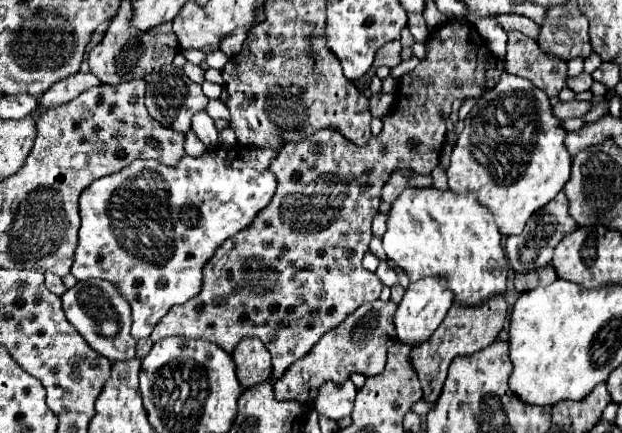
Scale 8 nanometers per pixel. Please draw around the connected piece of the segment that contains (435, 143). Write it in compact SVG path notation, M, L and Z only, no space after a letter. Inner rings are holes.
M445 23L433 33L425 47L427 59L399 83L399 87L405 89L397 105L399 109L383 117L381 135L371 137L367 147L351 145L351 141L343 139L343 135L339 135L335 129L321 129L303 141L283 145L279 157L275 163L271 163L271 171L275 171L277 177L277 193L273 195L271 205L255 217L251 227L227 239L219 247L215 257L203 269L201 293L185 305L173 307L161 319L161 323L155 325L151 341L159 341L169 335L207 339L219 345L223 351L233 353L241 339L257 337L271 353L273 375L279 379L295 361L305 357L329 329L343 323L343 319L347 319L347 315L361 305L379 299L383 285L375 273L361 265L361 259L369 249L371 221L381 205L381 189L397 169L431 173L437 167L447 135L445 115L451 113L451 103L455 99L479 97L483 93L483 75L489 63L487 43L481 39L475 27L463 23ZM229 257L233 259L233 265L229 263ZM219 269L227 271L229 275L219 275ZM227 277L233 281L231 285L227 285Z

